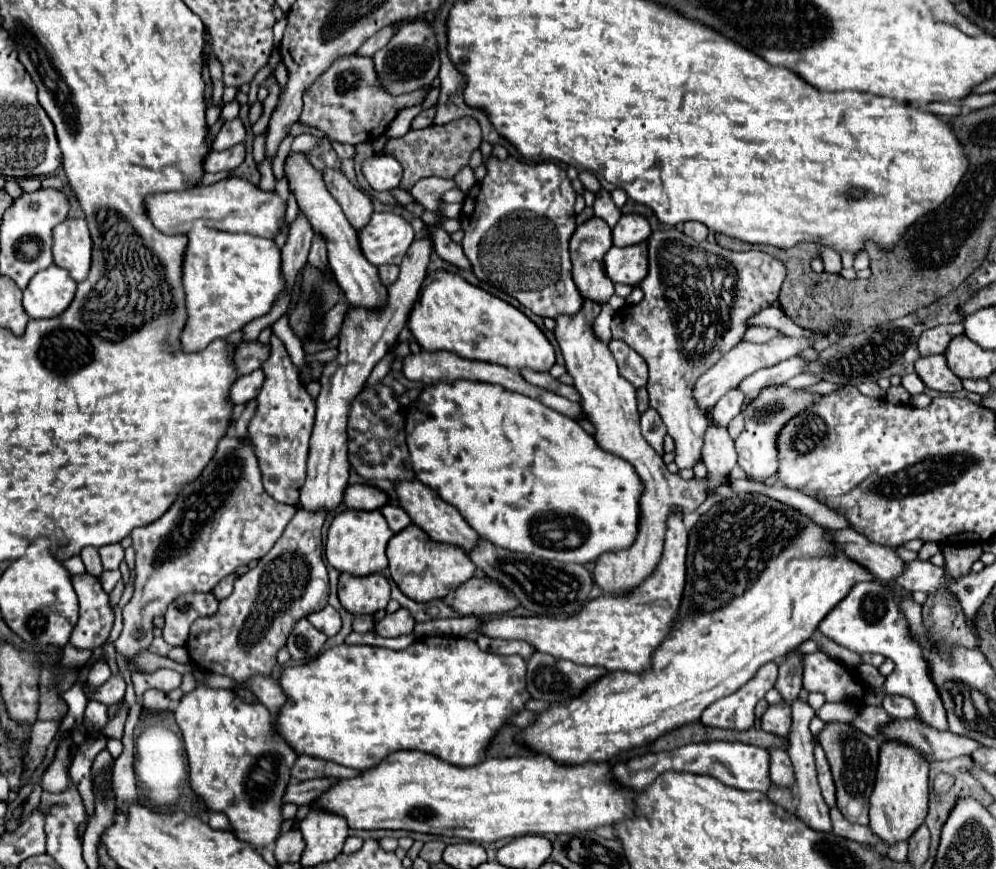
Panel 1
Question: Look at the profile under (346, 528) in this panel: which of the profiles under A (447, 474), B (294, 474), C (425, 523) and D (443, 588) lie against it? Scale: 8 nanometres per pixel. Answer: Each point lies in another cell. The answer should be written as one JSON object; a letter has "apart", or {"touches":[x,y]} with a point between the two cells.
{"A":"apart","B":"apart","C":"apart","D":{"touches":[386,550]}}

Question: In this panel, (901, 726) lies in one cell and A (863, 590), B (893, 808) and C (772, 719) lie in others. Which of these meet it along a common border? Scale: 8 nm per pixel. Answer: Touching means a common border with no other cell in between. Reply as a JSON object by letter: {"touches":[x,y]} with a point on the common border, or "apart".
{"A":{"touches":[931,725]},"B":{"touches":[908,745]},"C":"apart"}

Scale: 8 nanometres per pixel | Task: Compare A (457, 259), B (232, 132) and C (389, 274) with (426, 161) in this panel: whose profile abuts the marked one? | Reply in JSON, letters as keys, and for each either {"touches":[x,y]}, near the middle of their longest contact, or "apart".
{"A":"apart","B":"apart","C":"apart"}

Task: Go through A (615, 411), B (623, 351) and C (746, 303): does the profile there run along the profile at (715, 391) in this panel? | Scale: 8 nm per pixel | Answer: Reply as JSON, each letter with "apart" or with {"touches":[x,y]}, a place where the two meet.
{"A":"apart","B":"apart","C":{"touches":[704,373]}}

